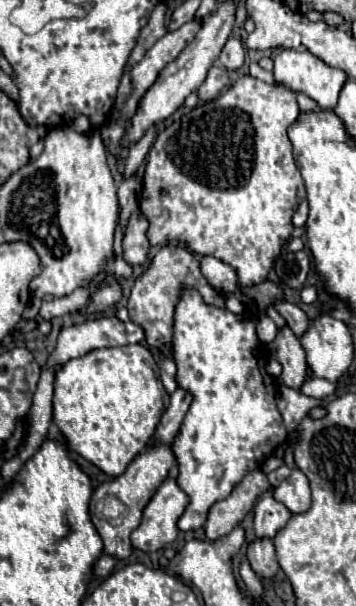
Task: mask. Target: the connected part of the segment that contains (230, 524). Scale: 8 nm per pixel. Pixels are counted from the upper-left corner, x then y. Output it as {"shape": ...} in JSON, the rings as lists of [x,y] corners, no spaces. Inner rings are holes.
{"shape":[[[254,470],[244,476],[228,498],[216,502],[210,508],[208,520],[204,524],[208,540],[216,540],[220,536],[226,536],[232,532],[234,526],[238,526],[244,516],[252,510],[254,502],[262,496],[262,492],[270,490],[270,482],[262,470]]]}

